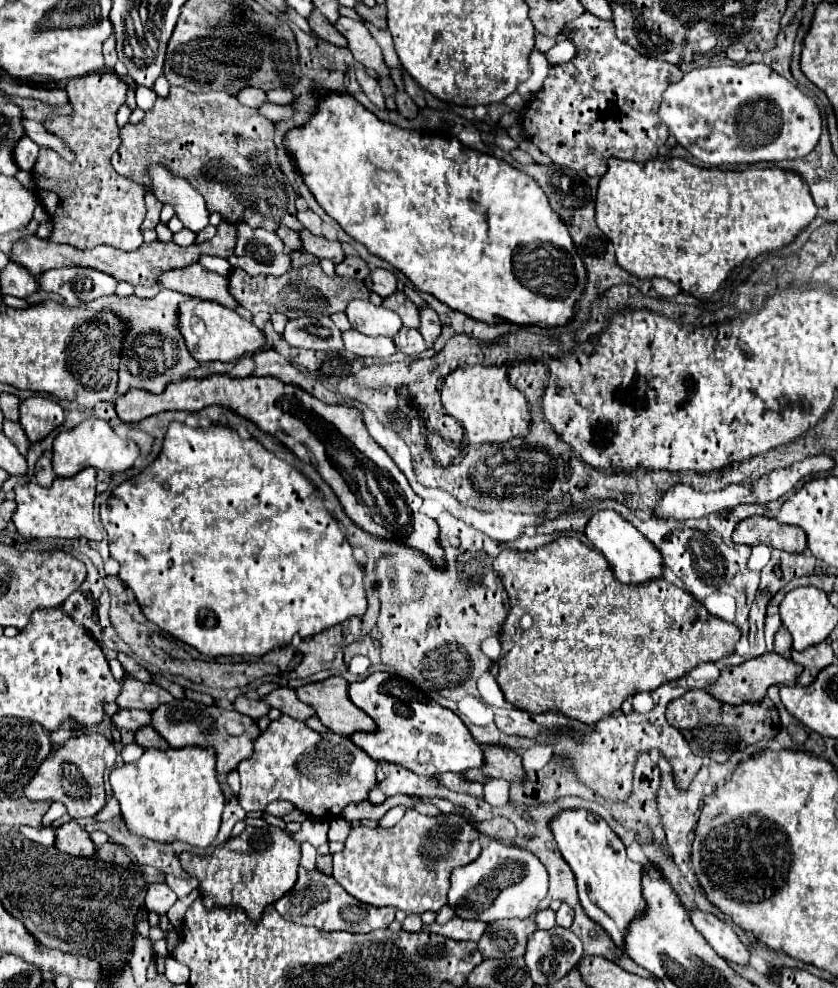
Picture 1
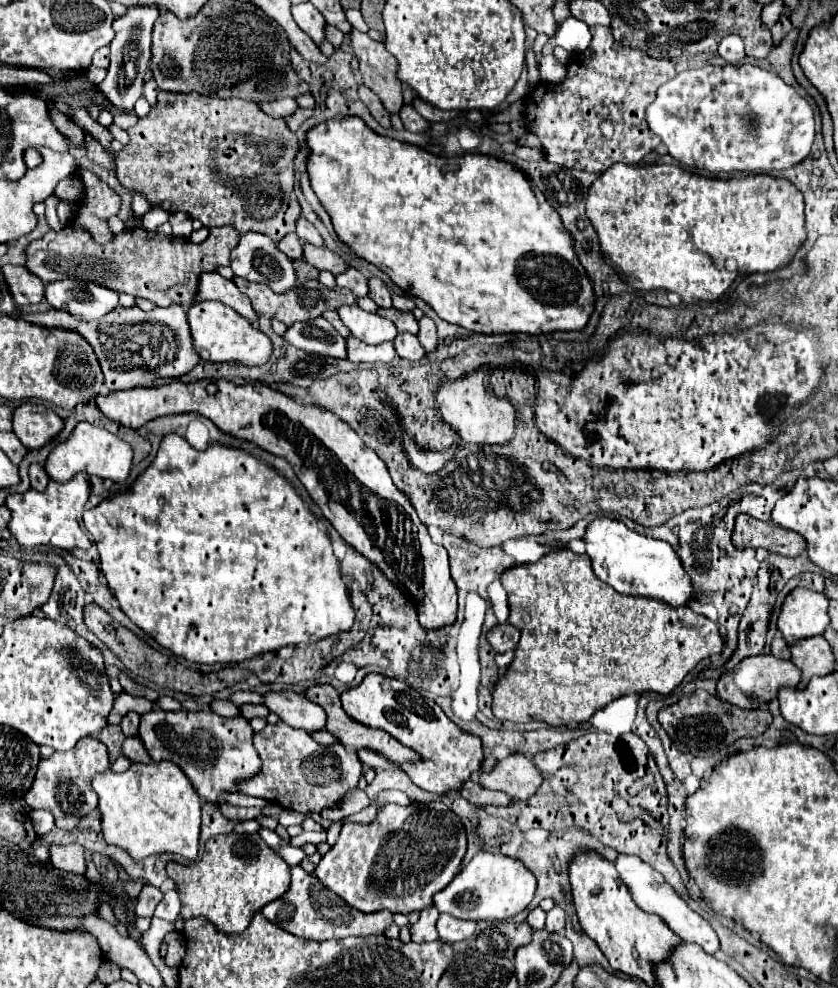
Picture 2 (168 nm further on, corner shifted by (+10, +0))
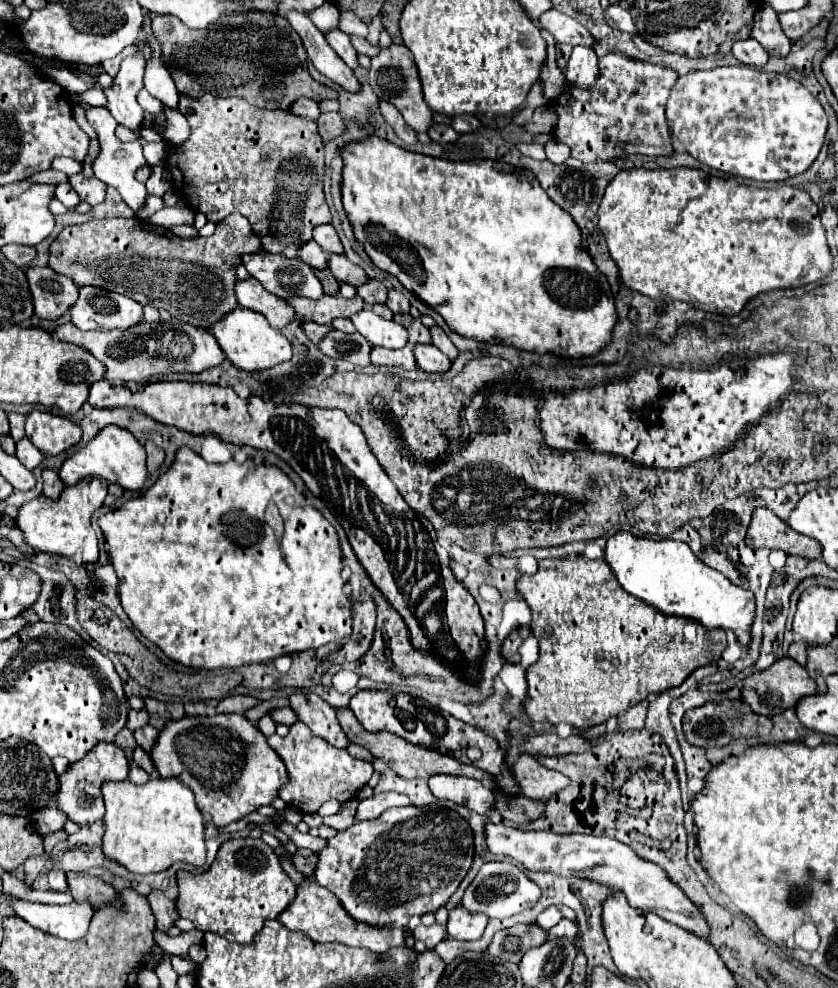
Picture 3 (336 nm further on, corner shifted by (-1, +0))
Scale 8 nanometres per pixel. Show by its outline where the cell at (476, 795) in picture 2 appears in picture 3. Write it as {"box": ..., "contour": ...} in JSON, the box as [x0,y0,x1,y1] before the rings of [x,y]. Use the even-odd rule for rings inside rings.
{"box":[496,791,544,825],"contour":[[[496,791],[496,797],[498,797],[496,811],[504,819],[510,819],[518,825],[536,821],[544,813],[544,803],[542,801],[534,801],[534,799],[528,799],[524,795],[518,797],[518,801],[506,801],[506,797],[502,797],[502,793],[498,793],[498,791]]]}

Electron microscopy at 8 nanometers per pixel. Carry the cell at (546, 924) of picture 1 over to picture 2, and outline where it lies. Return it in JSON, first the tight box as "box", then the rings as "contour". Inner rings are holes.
{"box":[527,907,545,929],"contour":[[[535,907],[529,911],[527,915],[527,923],[533,927],[533,929],[543,929],[545,927],[545,911],[541,907]]]}

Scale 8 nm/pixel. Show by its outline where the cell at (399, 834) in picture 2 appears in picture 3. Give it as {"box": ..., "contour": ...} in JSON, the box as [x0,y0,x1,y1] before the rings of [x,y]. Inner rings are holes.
{"box":[314,805,474,929],"contour":[[[426,805],[426,809],[418,809],[418,807],[398,807],[398,809],[388,809],[384,811],[380,817],[372,819],[372,821],[358,821],[354,823],[350,829],[336,833],[332,839],[326,841],[326,847],[318,853],[318,863],[314,869],[314,881],[320,887],[326,887],[330,893],[336,895],[336,899],[340,901],[340,905],[346,909],[346,913],[360,923],[372,925],[372,927],[392,927],[392,929],[406,929],[410,917],[414,915],[424,915],[424,913],[436,913],[440,907],[444,907],[448,903],[448,899],[452,897],[452,893],[458,889],[458,885],[462,883],[462,879],[466,877],[470,865],[472,865],[472,857],[474,857],[474,839],[472,839],[472,829],[466,823],[464,817],[460,817],[456,811],[446,809],[446,807],[436,807],[436,805]]]}

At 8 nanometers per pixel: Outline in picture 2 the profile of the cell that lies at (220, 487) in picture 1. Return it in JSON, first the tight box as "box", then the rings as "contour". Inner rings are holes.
{"box":[83,433,355,663],"contour":[[[169,433],[163,437],[157,457],[153,463],[135,479],[135,483],[113,499],[103,499],[95,509],[83,513],[83,521],[89,533],[93,533],[99,549],[103,575],[109,583],[111,593],[119,601],[125,615],[145,633],[149,633],[161,647],[171,649],[175,655],[185,657],[193,663],[235,663],[245,661],[267,651],[279,651],[285,645],[307,645],[327,635],[335,635],[353,627],[355,609],[351,605],[347,587],[341,579],[341,565],[331,549],[331,539],[317,527],[315,517],[303,505],[293,485],[281,477],[271,465],[261,459],[233,449],[221,443],[211,443],[205,451],[199,451],[187,443],[187,439]]]}

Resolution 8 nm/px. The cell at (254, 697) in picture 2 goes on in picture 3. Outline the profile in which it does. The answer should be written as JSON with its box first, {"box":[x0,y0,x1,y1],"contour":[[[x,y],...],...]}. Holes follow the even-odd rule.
{"box":[216,695,258,713],"contour":[[[228,695],[216,705],[216,711],[218,713],[244,713],[244,711],[252,709],[256,703],[258,703],[258,699],[254,699],[250,695]]]}

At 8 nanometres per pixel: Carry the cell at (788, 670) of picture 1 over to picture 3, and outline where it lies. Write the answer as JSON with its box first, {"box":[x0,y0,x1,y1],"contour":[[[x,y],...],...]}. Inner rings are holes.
{"box":[742,657,816,717],"contour":[[[782,657],[778,659],[770,669],[752,673],[750,677],[746,677],[742,681],[742,699],[744,703],[748,703],[752,707],[754,713],[764,715],[764,717],[774,717],[784,713],[790,707],[796,707],[796,703],[802,697],[808,695],[816,695],[816,685],[814,681],[808,677],[806,669],[802,665],[798,665],[794,659],[790,657]]]}

